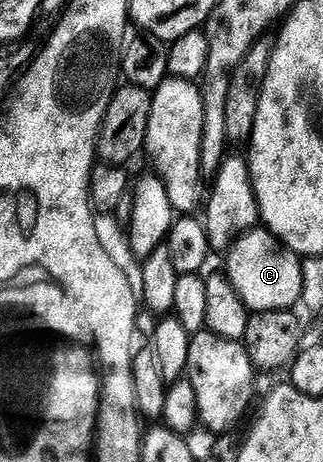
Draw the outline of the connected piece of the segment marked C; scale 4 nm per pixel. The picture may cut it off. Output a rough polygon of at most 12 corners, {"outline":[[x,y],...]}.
{"outline":[[266,228],[240,235],[226,276],[251,312],[301,302],[301,256]]}

